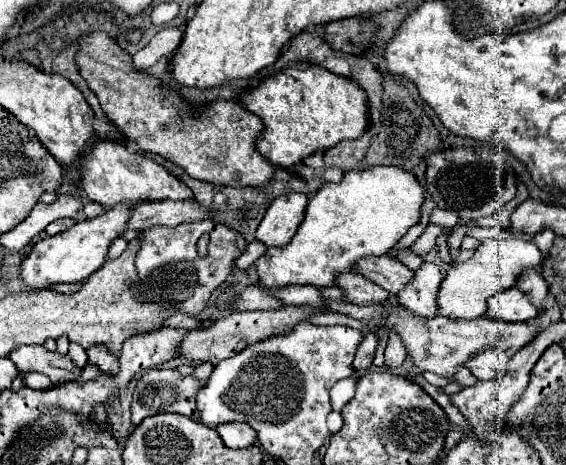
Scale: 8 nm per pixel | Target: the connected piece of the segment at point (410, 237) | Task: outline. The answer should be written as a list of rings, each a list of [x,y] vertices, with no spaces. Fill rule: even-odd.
[[[417,224],[410,228],[410,230],[408,230],[408,232],[401,238],[398,244],[388,251],[387,255],[390,256],[390,258],[394,258],[394,252],[396,252],[396,250],[409,248],[416,241],[416,239],[421,236],[426,227],[427,226],[424,224]]]

